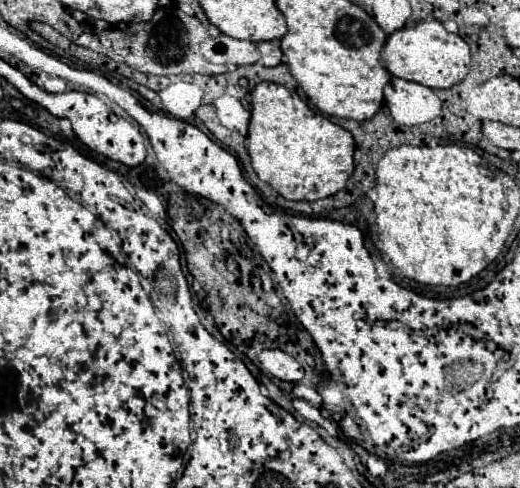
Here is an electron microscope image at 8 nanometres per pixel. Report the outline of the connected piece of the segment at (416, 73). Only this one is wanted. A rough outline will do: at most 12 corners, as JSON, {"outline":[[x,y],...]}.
{"outline":[[424,20],[390,34],[392,76],[452,88],[472,66],[470,46]]}

